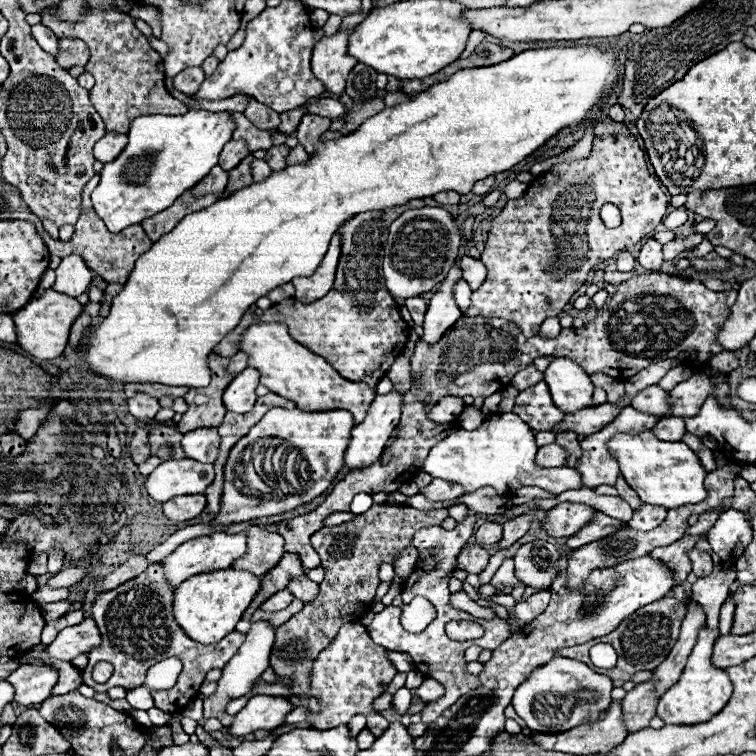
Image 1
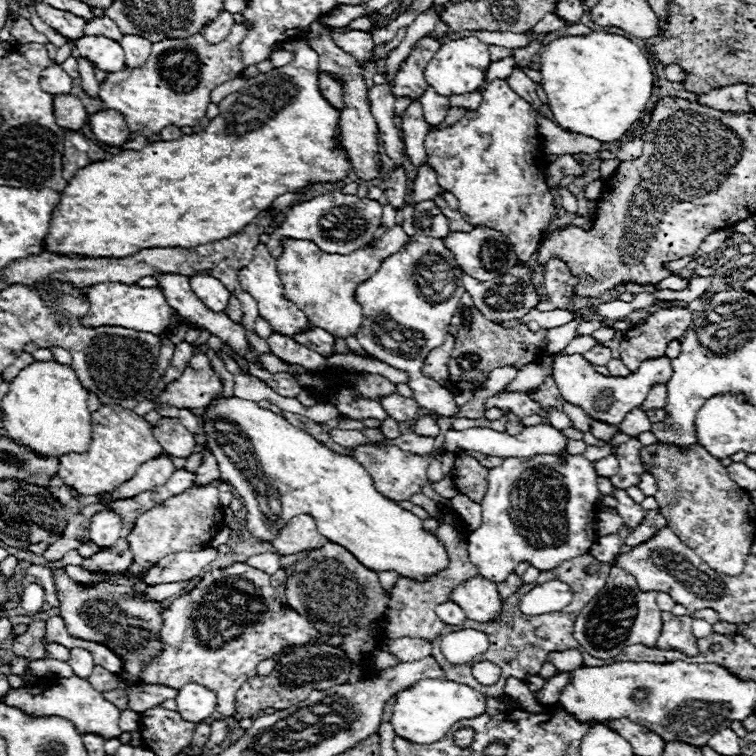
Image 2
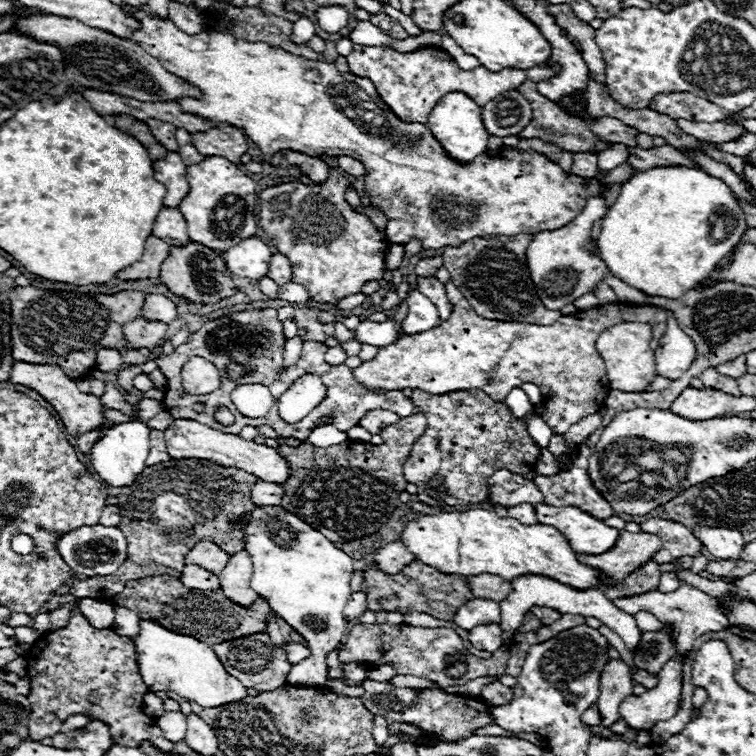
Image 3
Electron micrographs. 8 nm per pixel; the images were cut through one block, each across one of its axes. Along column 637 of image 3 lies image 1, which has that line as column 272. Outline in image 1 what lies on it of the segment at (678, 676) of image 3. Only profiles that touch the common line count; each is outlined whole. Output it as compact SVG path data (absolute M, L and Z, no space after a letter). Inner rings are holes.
M252 696L248 704L234 716L234 722L228 726L228 734L242 738L256 730L274 730L282 724L284 716L292 712L292 708L294 706L284 696Z

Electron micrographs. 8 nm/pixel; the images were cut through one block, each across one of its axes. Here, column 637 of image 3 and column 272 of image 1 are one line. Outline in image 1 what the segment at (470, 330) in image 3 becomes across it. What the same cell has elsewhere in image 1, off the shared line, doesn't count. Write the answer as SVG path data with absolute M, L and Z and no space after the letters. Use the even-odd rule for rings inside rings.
M423 199L410 200L402 206L388 210L362 212L350 222L342 226L342 256L334 280L334 288L320 300L312 304L302 304L294 298L286 298L272 308L268 308L262 316L255 316L249 310L244 314L240 323L229 332L213 349L213 352L223 357L231 357L238 351L238 342L244 330L260 322L282 322L290 328L290 336L298 340L302 346L322 356L328 364L332 364L338 374L346 380L366 382L372 388L384 378L390 364L402 354L408 342L408 324L400 316L400 308L390 298L390 292L384 286L382 278L382 246L388 238L390 224L409 209L425 206ZM370 372L370 374L368 374ZM380 372L380 374L376 374Z

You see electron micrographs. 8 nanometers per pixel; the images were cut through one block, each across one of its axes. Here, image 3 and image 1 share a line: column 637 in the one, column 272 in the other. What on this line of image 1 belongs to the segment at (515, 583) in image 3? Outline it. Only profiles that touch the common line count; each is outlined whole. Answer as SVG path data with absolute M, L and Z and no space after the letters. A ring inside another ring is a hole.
M266 620L252 622L250 632L246 634L246 642L240 646L238 654L224 666L222 678L218 680L218 690L216 690L214 698L208 698L208 700L204 702L204 718L212 718L212 716L218 716L220 712L224 712L228 700L248 696L252 682L258 680L260 674L268 668L270 652L272 652L272 646L274 646L274 638L276 638L276 628L274 628L270 622L266 622Z

